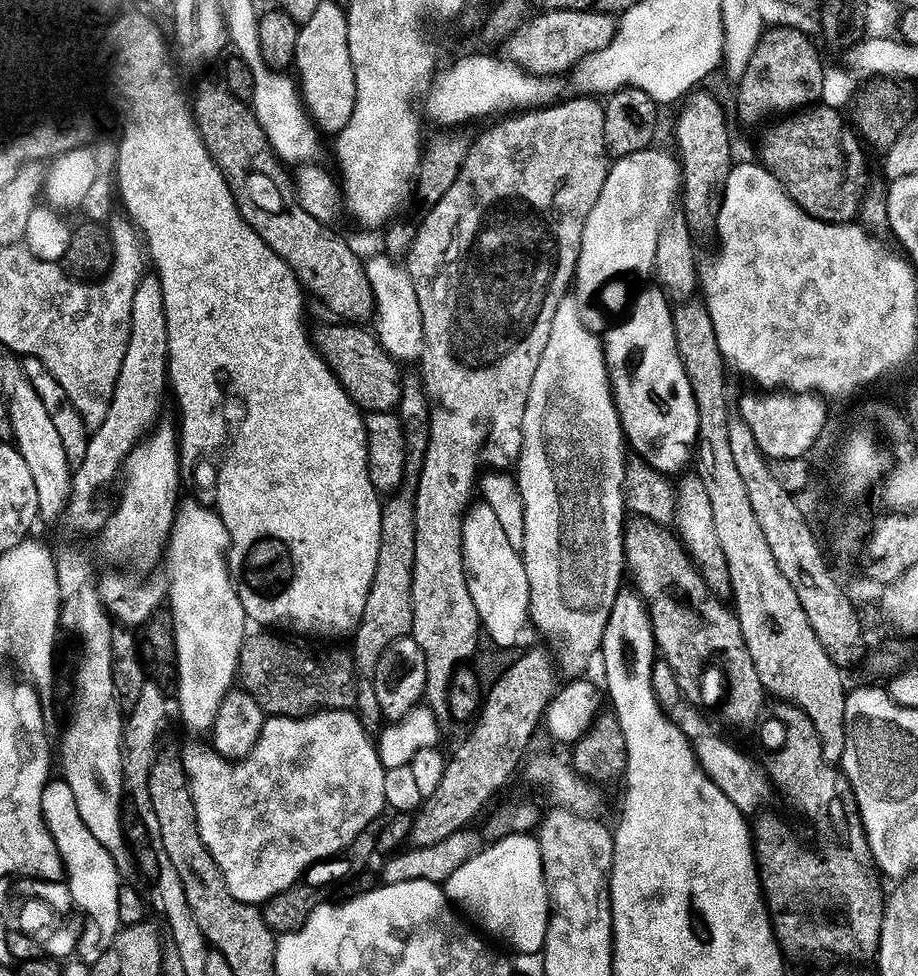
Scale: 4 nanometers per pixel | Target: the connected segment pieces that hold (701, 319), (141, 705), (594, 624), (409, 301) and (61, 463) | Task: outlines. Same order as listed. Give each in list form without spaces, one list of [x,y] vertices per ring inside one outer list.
[[[684,302],[675,309],[672,321],[674,322],[674,334],[678,354],[682,358],[682,366],[686,370],[686,378],[690,378],[690,390],[694,394],[694,402],[698,406],[698,434],[694,445],[694,472],[700,477],[702,486],[706,488],[707,497],[710,498],[711,513],[714,518],[714,529],[718,538],[722,553],[725,554],[726,564],[729,567],[731,586],[730,598],[736,602],[734,605],[735,616],[740,623],[742,638],[746,647],[750,650],[751,661],[754,664],[758,678],[769,697],[777,696],[784,700],[785,705],[801,708],[810,718],[814,730],[820,739],[822,754],[826,759],[840,762],[844,759],[844,743],[846,742],[846,698],[848,692],[844,688],[844,676],[842,668],[836,665],[827,656],[818,637],[814,634],[813,626],[806,618],[805,610],[798,602],[798,596],[794,587],[790,586],[782,571],[778,568],[778,562],[774,560],[773,551],[766,542],[762,529],[758,526],[757,515],[750,506],[746,485],[734,466],[733,455],[730,452],[730,443],[727,437],[727,412],[730,409],[728,403],[728,382],[724,378],[726,365],[718,350],[717,339],[714,338],[714,324],[710,322],[708,311],[703,303]]]
[[[146,682],[142,686],[142,690],[139,691],[138,702],[135,703],[134,710],[132,710],[129,714],[127,714],[125,722],[124,722],[124,745],[122,746],[122,774],[124,775],[124,790],[126,793],[126,800],[127,800],[127,803],[129,802],[132,803],[132,804],[129,804],[131,811],[136,813],[137,818],[141,820],[141,822],[144,824],[144,829],[146,829],[146,831],[149,834],[158,833],[158,818],[156,815],[154,815],[154,806],[150,806],[150,766],[154,766],[154,762],[156,761],[157,751],[161,747],[161,744],[162,744],[162,741],[160,741],[160,731],[163,730],[164,723],[166,723],[168,720],[168,700],[170,704],[169,693],[167,696],[167,694],[164,693],[163,690],[160,689],[158,685],[152,684],[152,682]]]
[[[565,294],[562,299],[558,302],[558,308],[554,310],[554,322],[550,322],[550,342],[546,342],[546,350],[542,350],[542,358],[538,358],[538,370],[534,370],[534,382],[530,382],[530,394],[526,398],[526,410],[522,414],[522,450],[520,451],[520,459],[516,461],[514,468],[514,479],[516,482],[516,488],[520,492],[521,500],[524,503],[525,512],[525,533],[522,534],[522,544],[519,548],[519,553],[523,557],[526,578],[529,580],[529,606],[528,614],[530,617],[531,627],[534,626],[540,632],[545,632],[548,635],[550,641],[554,642],[554,660],[558,665],[559,671],[567,675],[568,678],[576,678],[588,668],[588,663],[601,651],[601,644],[603,642],[603,631],[606,630],[607,619],[610,618],[611,607],[614,606],[615,596],[618,594],[622,587],[622,581],[620,581],[620,575],[625,575],[626,567],[624,561],[624,527],[626,523],[626,509],[624,506],[624,465],[626,463],[626,437],[624,435],[624,428],[620,424],[620,415],[616,409],[616,399],[612,396],[612,384],[608,381],[608,367],[606,366],[606,358],[604,357],[604,346],[599,335],[595,336],[590,329],[584,325],[582,317],[582,309],[576,302],[575,295]]]
[[[385,254],[365,259],[364,273],[370,282],[373,309],[374,331],[380,345],[398,362],[417,361],[424,349],[424,327],[413,280],[407,269]]]
[[[26,386],[26,390],[18,390],[14,396],[14,410],[8,410],[10,422],[12,423],[12,440],[14,447],[22,454],[30,474],[34,474],[34,490],[38,490],[38,506],[40,507],[39,519],[56,520],[65,515],[70,504],[72,495],[72,473],[73,465],[66,458],[66,450],[62,450],[62,438],[58,438],[58,430],[54,430],[54,422],[50,422],[50,416],[44,403],[32,386]]]

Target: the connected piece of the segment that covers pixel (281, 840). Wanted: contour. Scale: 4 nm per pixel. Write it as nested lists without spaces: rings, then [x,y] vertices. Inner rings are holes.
[[[346,708],[312,712],[307,716],[298,717],[269,715],[258,734],[258,742],[254,742],[250,754],[235,762],[222,758],[211,746],[204,745],[203,748],[200,744],[192,744],[188,749],[183,749],[182,759],[184,772],[188,776],[188,789],[194,798],[194,814],[198,814],[198,834],[202,834],[202,842],[206,842],[206,850],[210,850],[214,862],[218,862],[218,870],[222,870],[222,878],[230,894],[234,894],[234,898],[238,898],[243,904],[263,905],[265,900],[274,898],[282,890],[295,884],[312,865],[343,853],[354,842],[354,838],[358,838],[358,834],[369,831],[373,827],[372,819],[386,808],[384,763],[376,753],[373,737],[364,728],[357,713]]]

